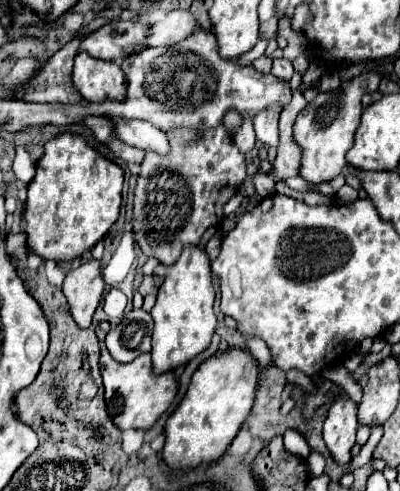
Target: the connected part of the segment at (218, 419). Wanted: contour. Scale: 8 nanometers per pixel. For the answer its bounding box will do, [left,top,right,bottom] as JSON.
[163,348,259,468]

